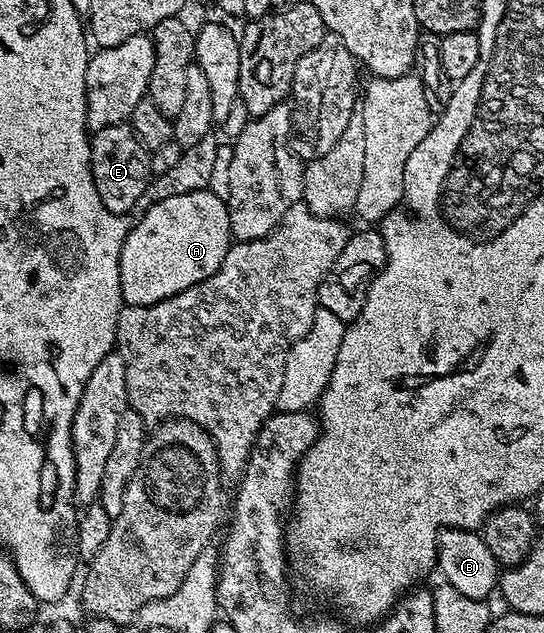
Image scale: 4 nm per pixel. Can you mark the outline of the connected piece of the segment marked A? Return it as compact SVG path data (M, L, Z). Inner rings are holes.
M203 190L172 195L155 203L138 219L123 243L119 259L121 300L127 305L154 305L203 283L223 263L231 244L226 198Z

